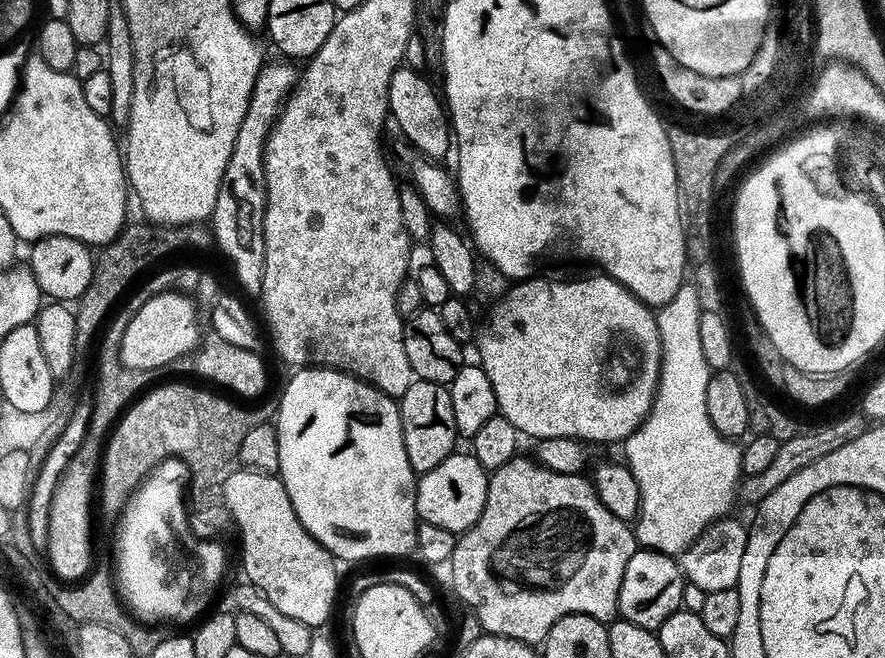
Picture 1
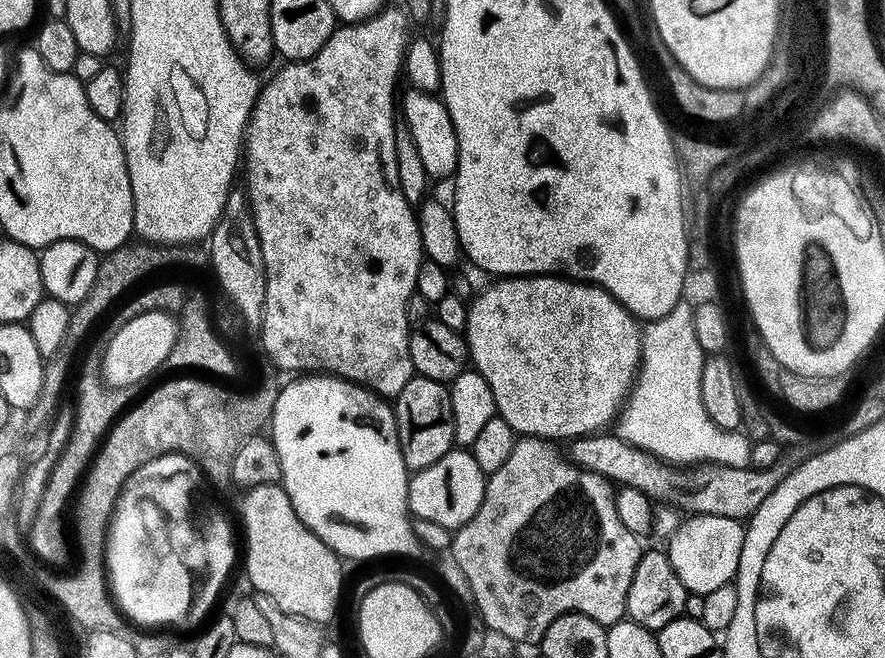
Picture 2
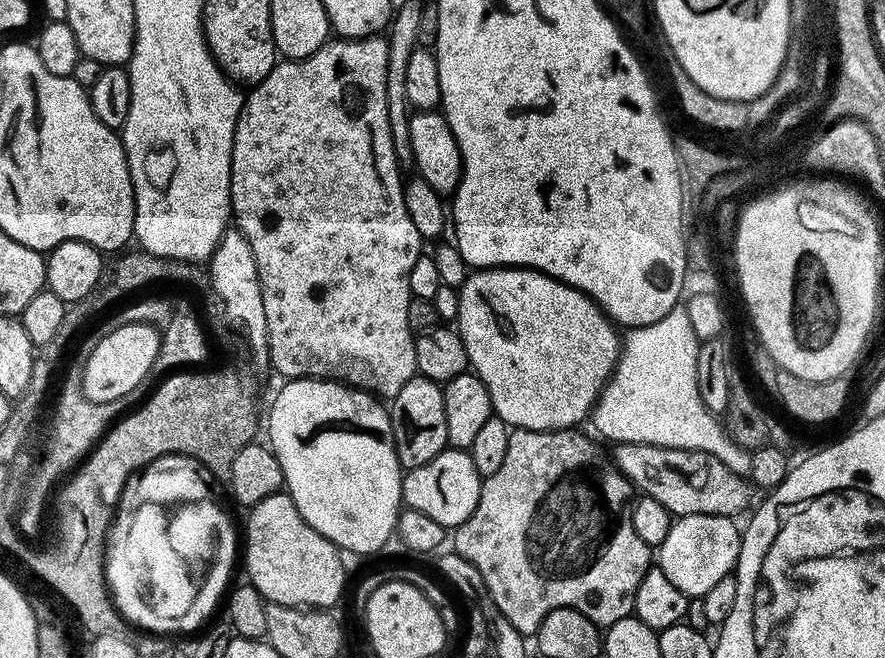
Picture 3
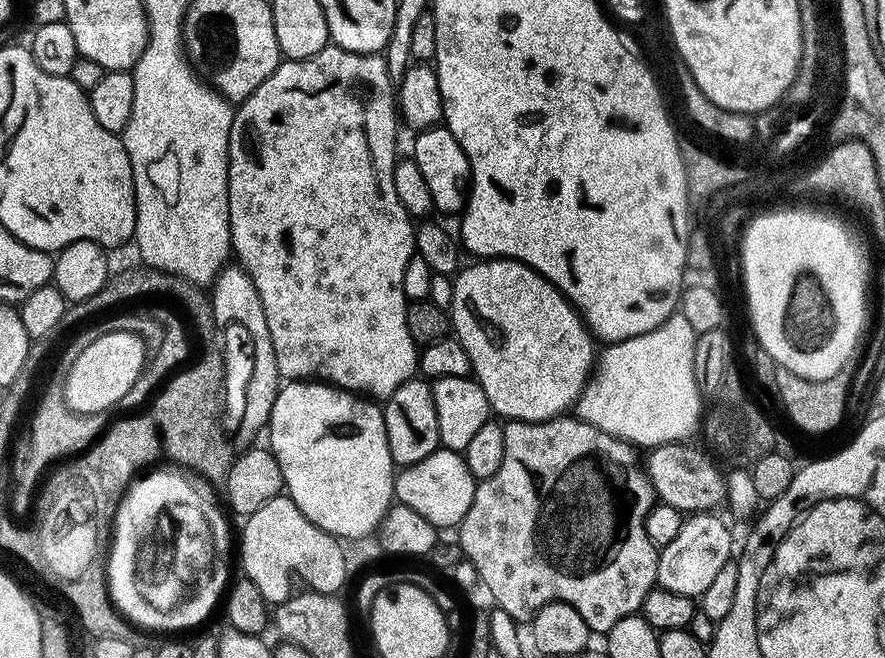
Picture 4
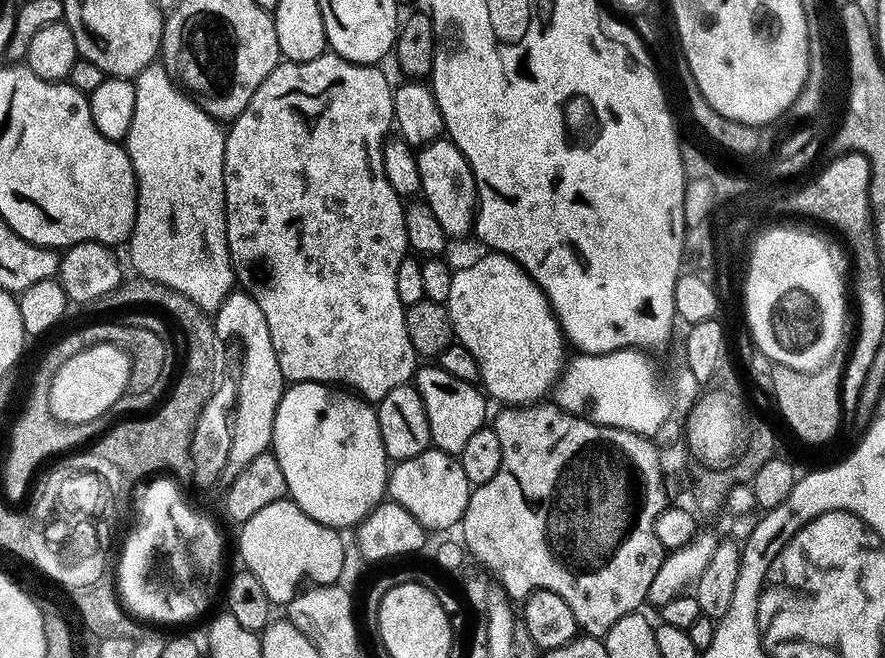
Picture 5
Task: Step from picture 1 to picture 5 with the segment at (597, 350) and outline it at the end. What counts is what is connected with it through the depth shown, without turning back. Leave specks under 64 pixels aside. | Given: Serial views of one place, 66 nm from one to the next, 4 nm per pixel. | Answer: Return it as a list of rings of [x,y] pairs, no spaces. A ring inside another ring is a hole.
[[[491,250],[483,254],[469,268],[457,267],[453,271],[447,308],[454,337],[474,354],[480,371],[479,383],[493,401],[501,400],[499,403],[504,406],[527,406],[543,401],[547,397],[544,395],[555,389],[566,367],[566,337],[560,321],[546,294],[514,258]]]

